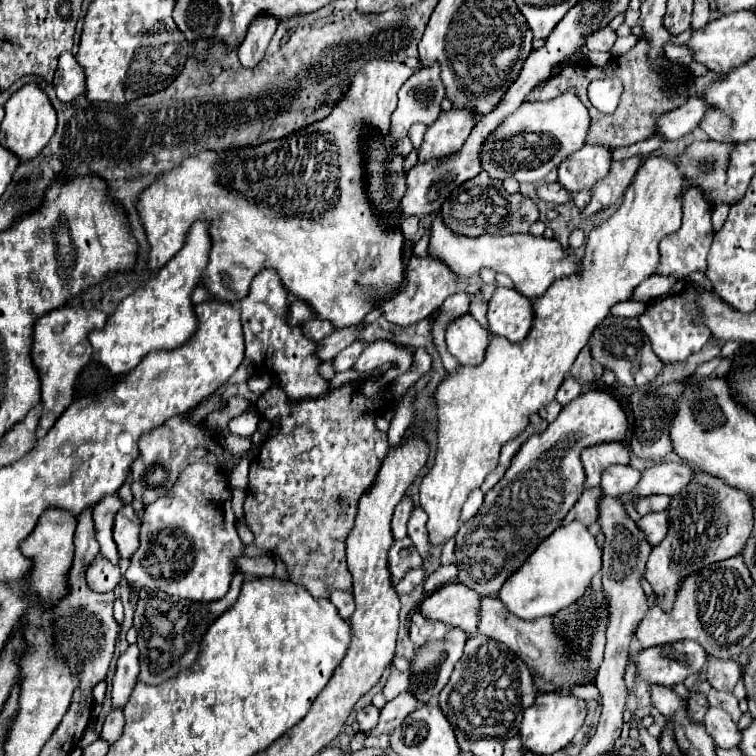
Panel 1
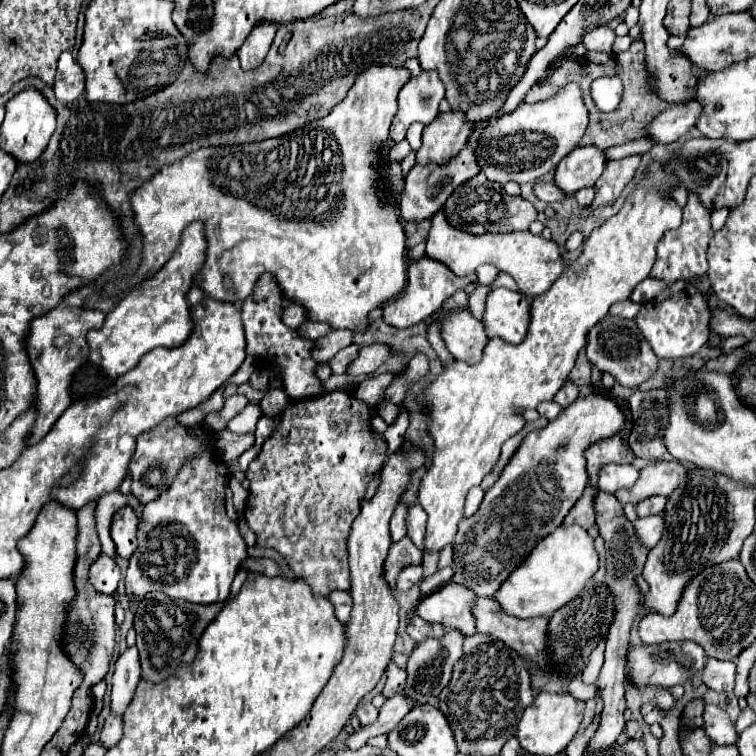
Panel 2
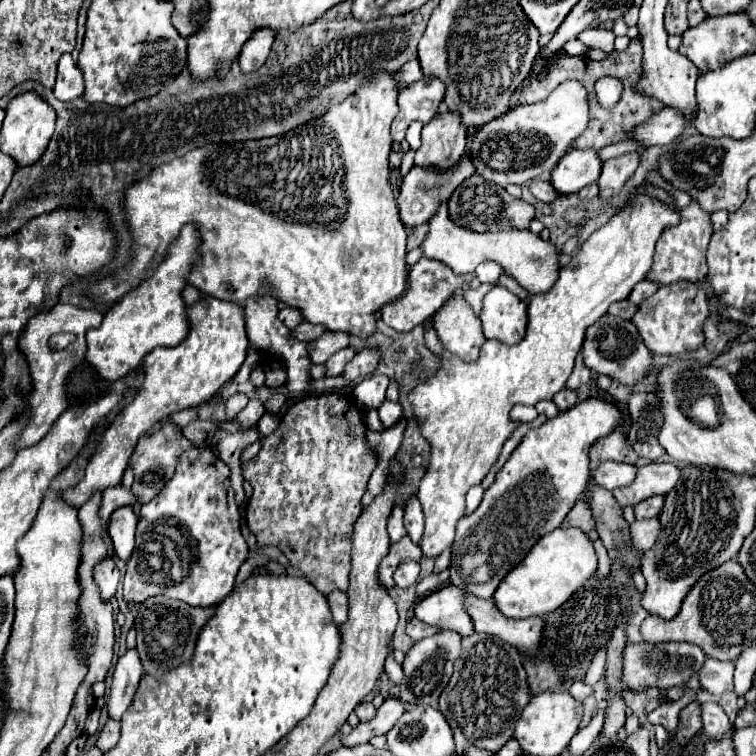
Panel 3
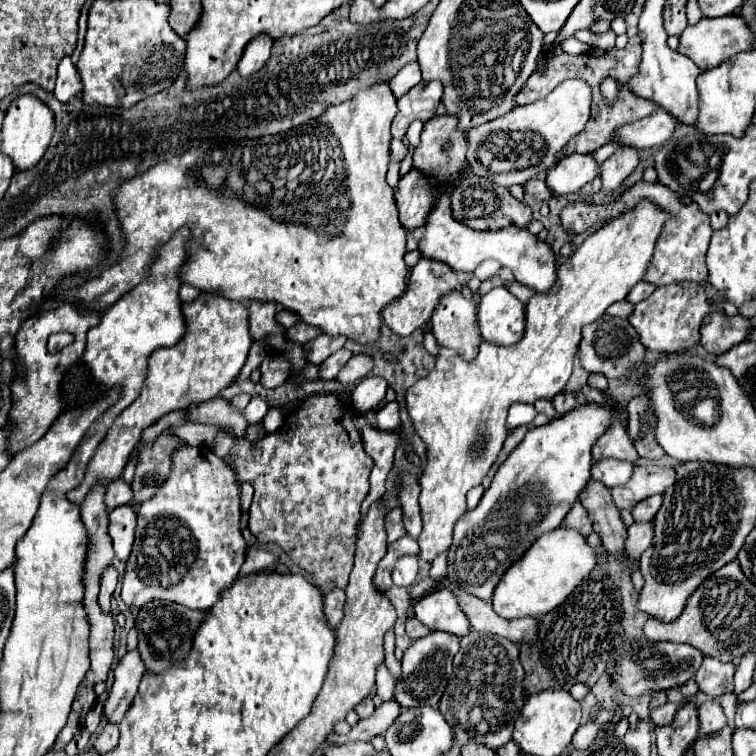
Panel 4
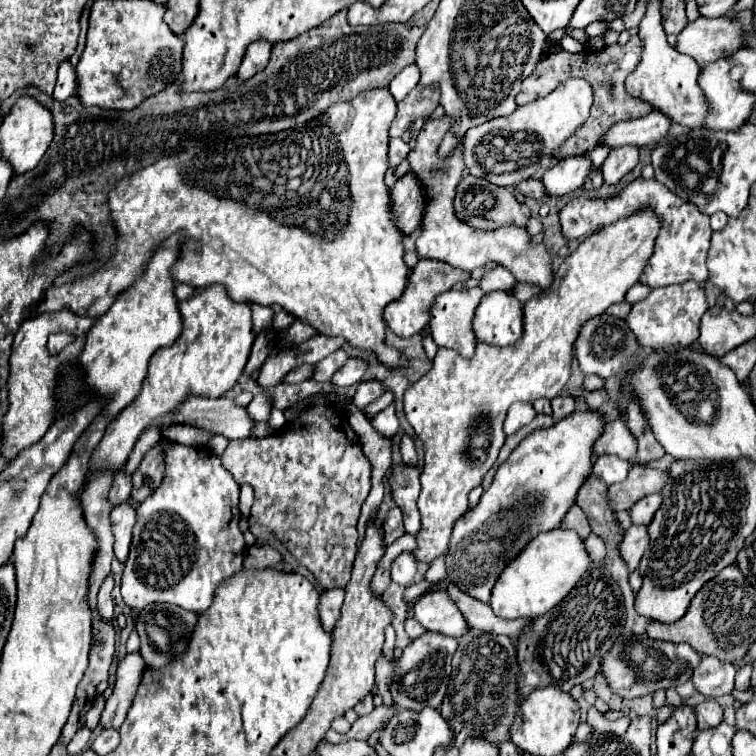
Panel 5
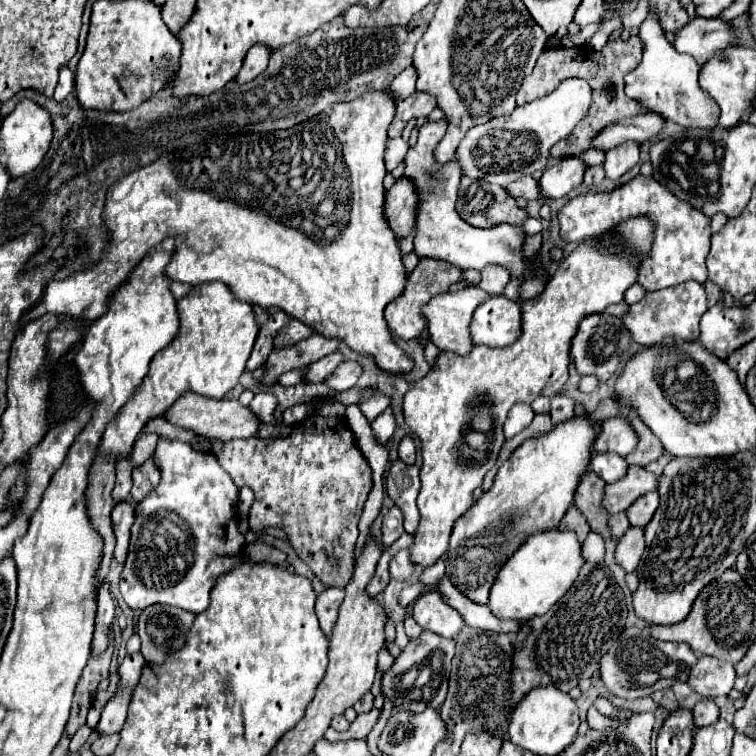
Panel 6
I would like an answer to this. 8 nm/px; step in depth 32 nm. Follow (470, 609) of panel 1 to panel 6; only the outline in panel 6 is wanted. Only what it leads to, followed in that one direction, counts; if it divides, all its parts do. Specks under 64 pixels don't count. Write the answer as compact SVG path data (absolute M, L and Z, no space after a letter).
M436 590L424 592L416 602L414 602L414 620L424 628L430 630L438 636L444 638L454 638L460 628L464 626L464 620L460 614L450 608Z

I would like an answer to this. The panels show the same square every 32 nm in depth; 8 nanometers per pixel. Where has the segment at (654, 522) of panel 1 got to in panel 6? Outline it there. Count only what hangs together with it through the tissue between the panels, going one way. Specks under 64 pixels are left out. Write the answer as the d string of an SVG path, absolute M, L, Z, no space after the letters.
M628 528L628 532L618 540L614 550L614 560L618 566L622 566L626 572L634 572L642 552L644 552L644 530L642 528Z

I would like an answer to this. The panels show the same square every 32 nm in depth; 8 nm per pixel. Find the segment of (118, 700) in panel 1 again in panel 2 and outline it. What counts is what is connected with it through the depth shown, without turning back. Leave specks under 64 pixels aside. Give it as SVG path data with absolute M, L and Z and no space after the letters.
M132 646L116 660L116 668L112 674L112 694L110 694L112 714L116 716L124 714L124 708L128 708L138 682L140 682L140 660L136 646Z

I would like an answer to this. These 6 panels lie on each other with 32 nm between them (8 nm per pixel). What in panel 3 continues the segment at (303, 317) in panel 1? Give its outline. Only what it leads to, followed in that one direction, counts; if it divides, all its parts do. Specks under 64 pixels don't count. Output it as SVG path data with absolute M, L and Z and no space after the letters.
M282 308L280 310L280 316L278 316L288 328L296 328L296 324L300 324L302 322L302 314L298 312L298 310L294 310L294 308Z

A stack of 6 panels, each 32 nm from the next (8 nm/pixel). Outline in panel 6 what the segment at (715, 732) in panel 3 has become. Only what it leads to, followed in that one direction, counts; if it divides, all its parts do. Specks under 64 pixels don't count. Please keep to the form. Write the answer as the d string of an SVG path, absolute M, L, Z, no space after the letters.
M704 698L704 700L700 700L700 702L692 708L692 716L694 716L696 728L700 728L700 726L708 726L708 724L716 722L718 716L720 716L720 710L718 710L718 706L716 706L712 700Z

